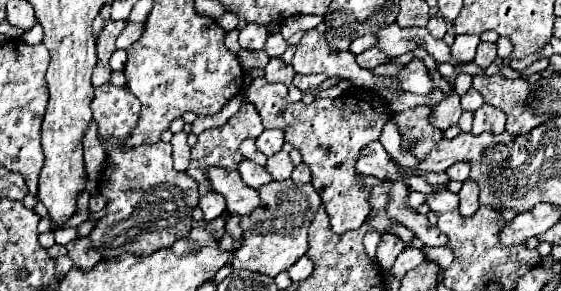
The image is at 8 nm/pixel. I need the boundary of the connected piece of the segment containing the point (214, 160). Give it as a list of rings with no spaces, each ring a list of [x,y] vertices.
[[[242,100],[240,110],[238,110],[222,128],[204,130],[204,132],[198,136],[198,144],[192,148],[190,166],[188,166],[186,174],[188,174],[192,180],[196,180],[198,188],[200,188],[200,196],[206,196],[206,194],[214,192],[214,188],[210,188],[210,184],[208,184],[206,168],[210,168],[210,166],[220,166],[220,168],[226,168],[226,170],[236,170],[238,164],[240,164],[240,160],[244,158],[242,152],[240,152],[240,148],[238,148],[240,142],[246,140],[246,138],[256,140],[262,132],[264,132],[264,126],[262,126],[260,114],[256,112],[254,104],[250,104],[248,100]]]

